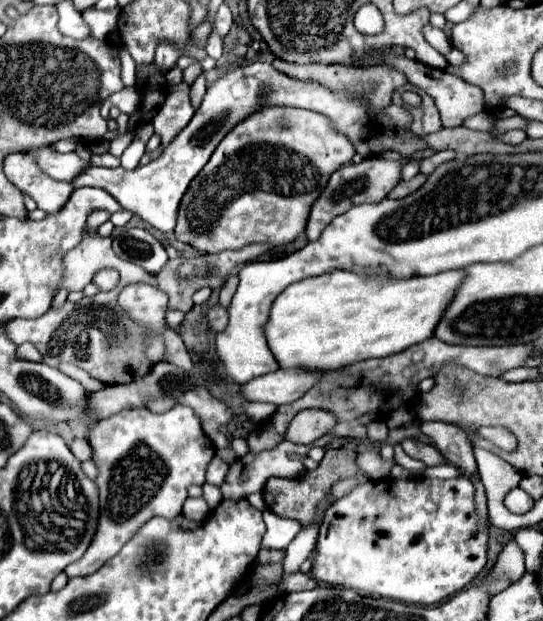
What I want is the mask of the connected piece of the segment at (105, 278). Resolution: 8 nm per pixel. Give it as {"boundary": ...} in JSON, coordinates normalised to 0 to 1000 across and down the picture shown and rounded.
{"boundary":[[[190,433],[179,438],[169,451],[186,469],[201,469],[212,464],[219,454],[221,443],[214,435]]]}

